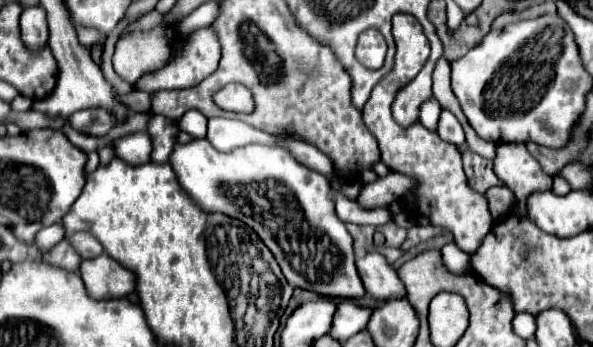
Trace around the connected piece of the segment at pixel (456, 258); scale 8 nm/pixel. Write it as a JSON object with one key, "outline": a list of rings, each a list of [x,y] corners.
{"outline":[[[455,242],[441,248],[441,258],[443,258],[445,268],[453,274],[467,274],[473,270],[471,268],[471,254],[459,250]]]}

